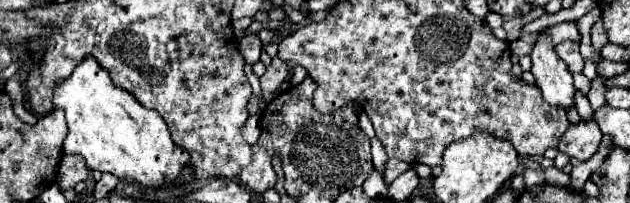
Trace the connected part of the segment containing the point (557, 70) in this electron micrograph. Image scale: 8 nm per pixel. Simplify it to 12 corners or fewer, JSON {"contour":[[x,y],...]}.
{"contour":[[548,35],[532,51],[532,75],[546,103],[572,109],[572,73]]}

